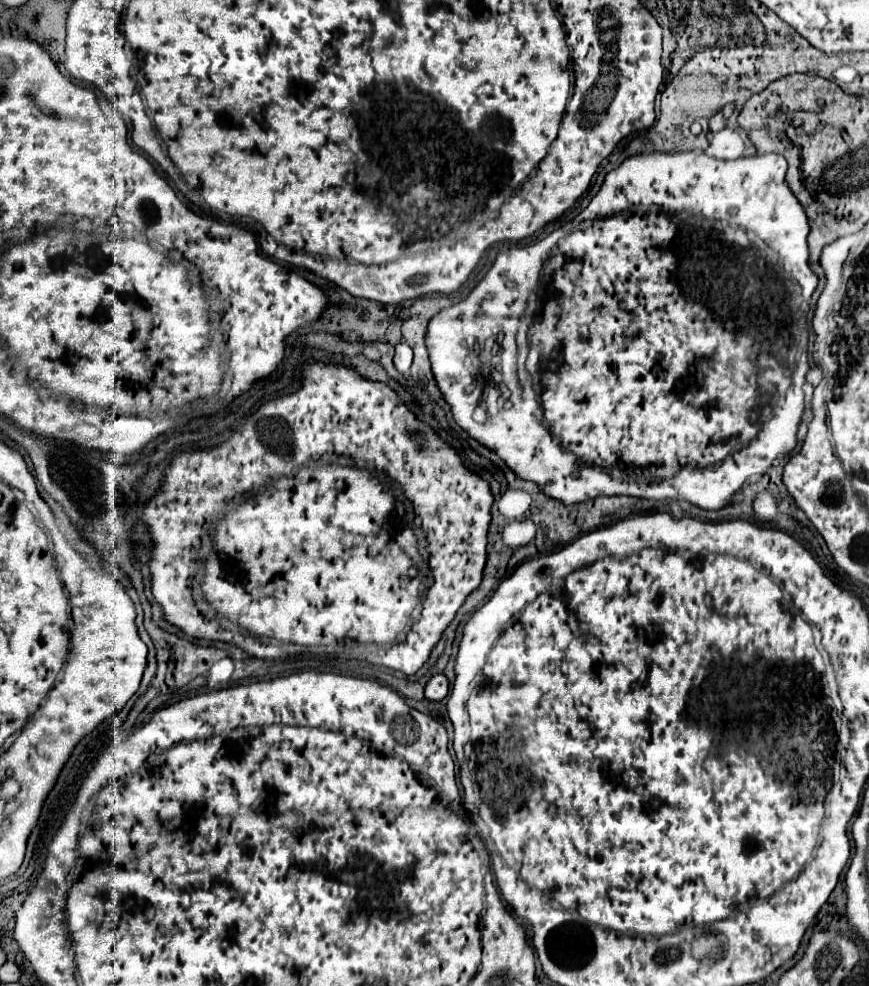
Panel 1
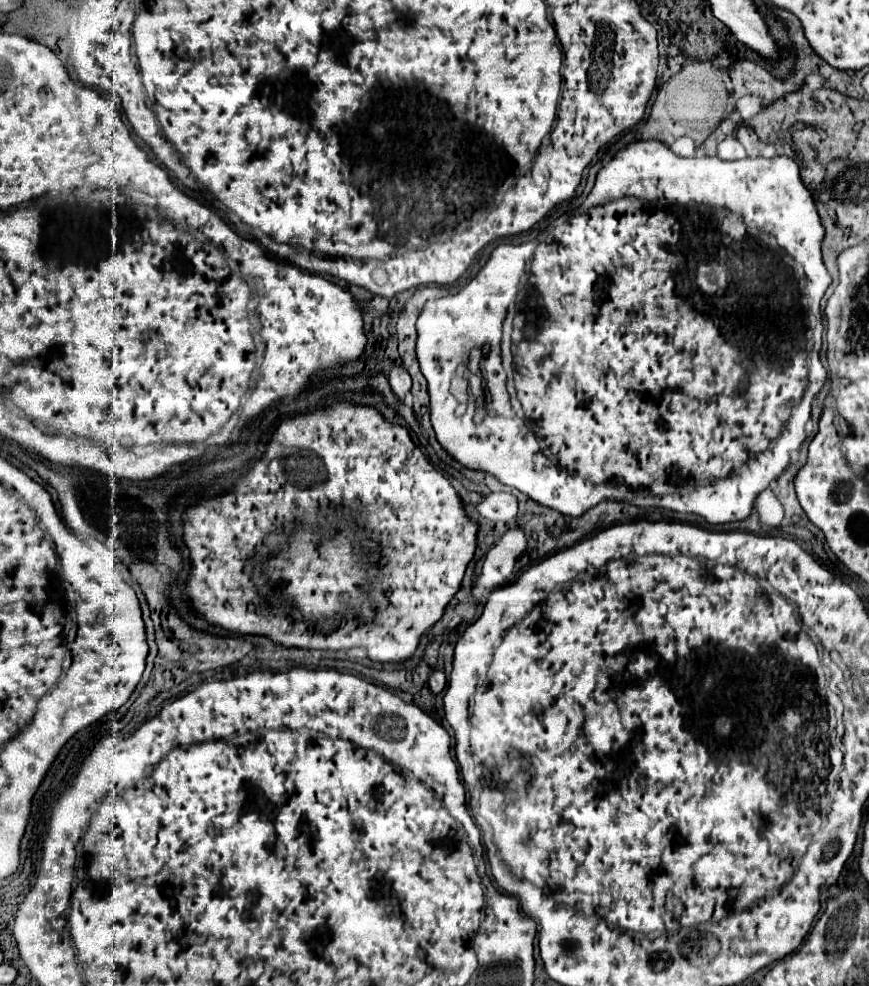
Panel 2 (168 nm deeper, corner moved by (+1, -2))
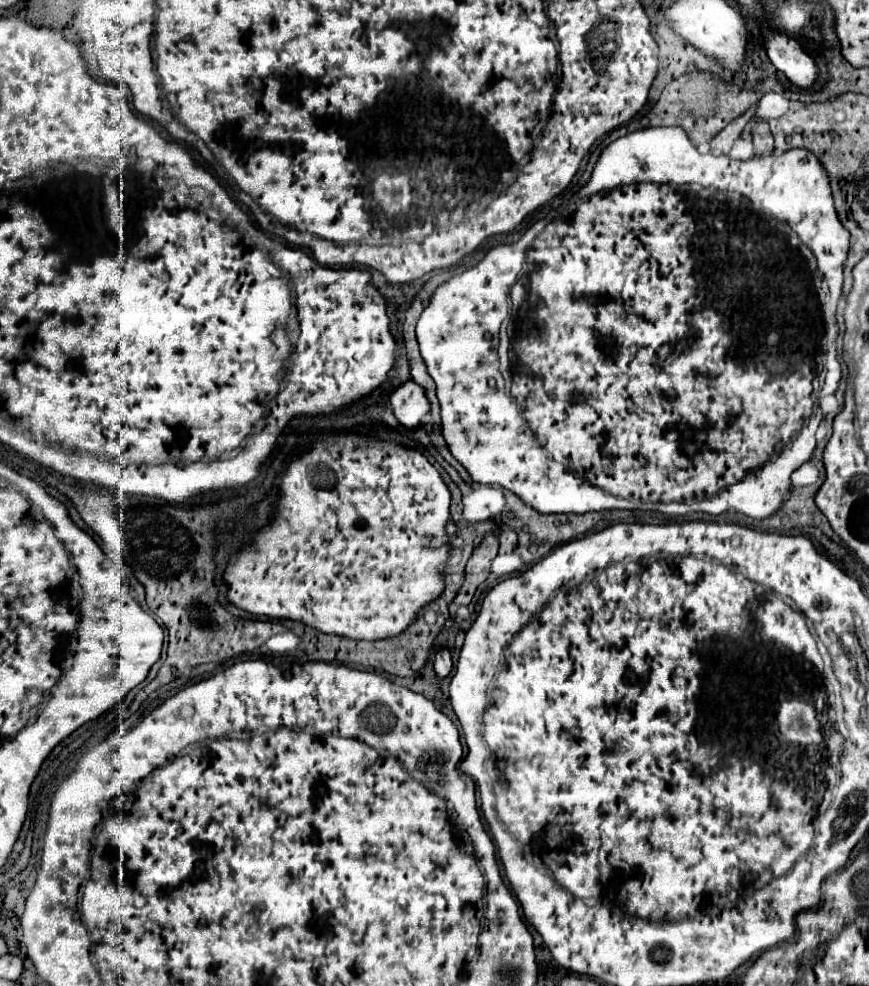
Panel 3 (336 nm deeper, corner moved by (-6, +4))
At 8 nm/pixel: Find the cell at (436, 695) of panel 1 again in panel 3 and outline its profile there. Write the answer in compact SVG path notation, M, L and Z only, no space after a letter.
M440 649L434 655L434 671L438 677L446 677L452 671L452 655L448 649Z

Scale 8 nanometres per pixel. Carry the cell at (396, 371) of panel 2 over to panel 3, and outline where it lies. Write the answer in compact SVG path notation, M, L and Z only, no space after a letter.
M414 381L400 385L390 395L390 405L398 423L410 431L424 427L424 419L430 413L430 401L426 399L424 389Z

